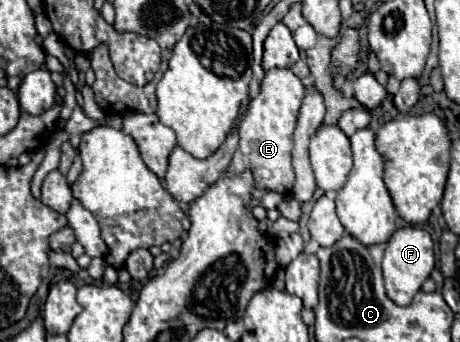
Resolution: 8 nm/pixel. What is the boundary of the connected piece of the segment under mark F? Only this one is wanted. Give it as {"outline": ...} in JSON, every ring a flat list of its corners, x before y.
{"outline":[[406,226,406,228,396,230,392,238,388,240,384,260,382,260,388,298,394,300,398,306,408,306,414,294,424,284,424,280,430,276,432,268,434,268,434,244,432,244,430,234,416,226]]}

